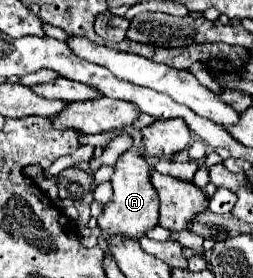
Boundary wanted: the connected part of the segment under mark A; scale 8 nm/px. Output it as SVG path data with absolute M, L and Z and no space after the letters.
M136 148L126 150L118 162L114 164L114 176L110 178L114 194L112 200L104 206L104 214L98 218L98 226L102 230L100 238L98 238L98 246L110 254L110 244L108 238L112 236L122 236L122 238L130 238L130 240L140 240L146 230L152 230L158 226L158 194L150 182L150 168L144 160L144 154Z

